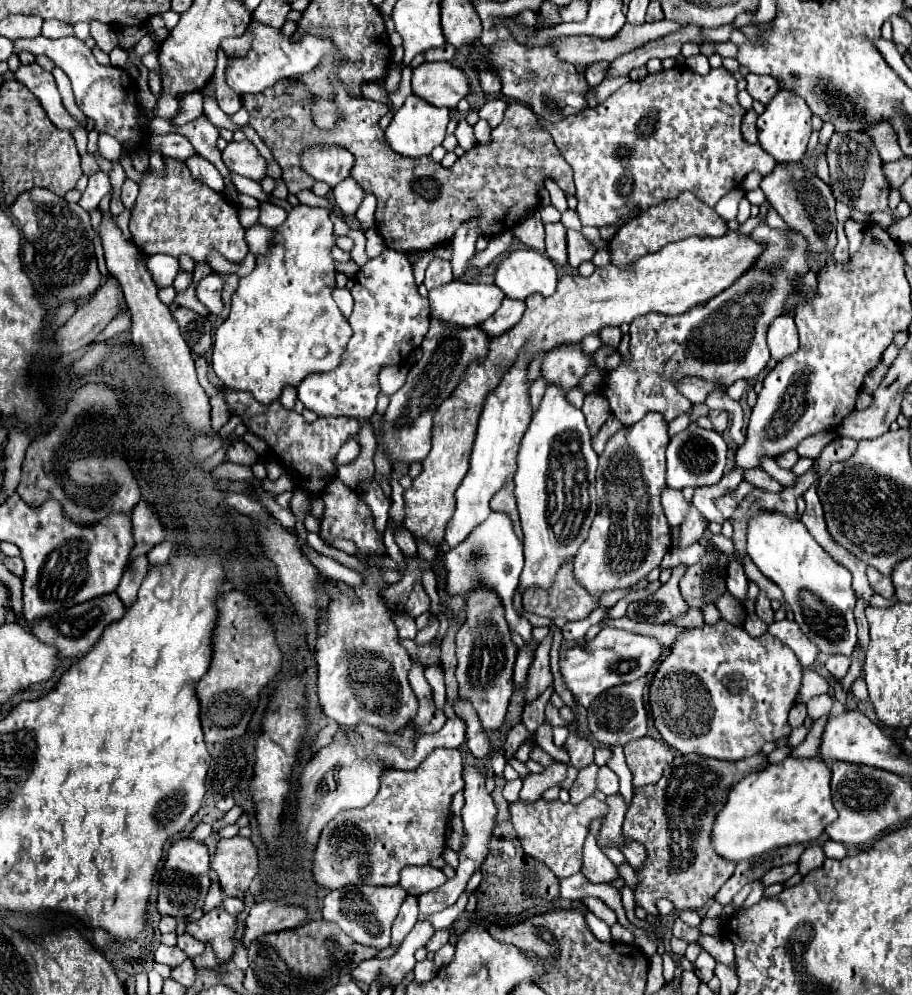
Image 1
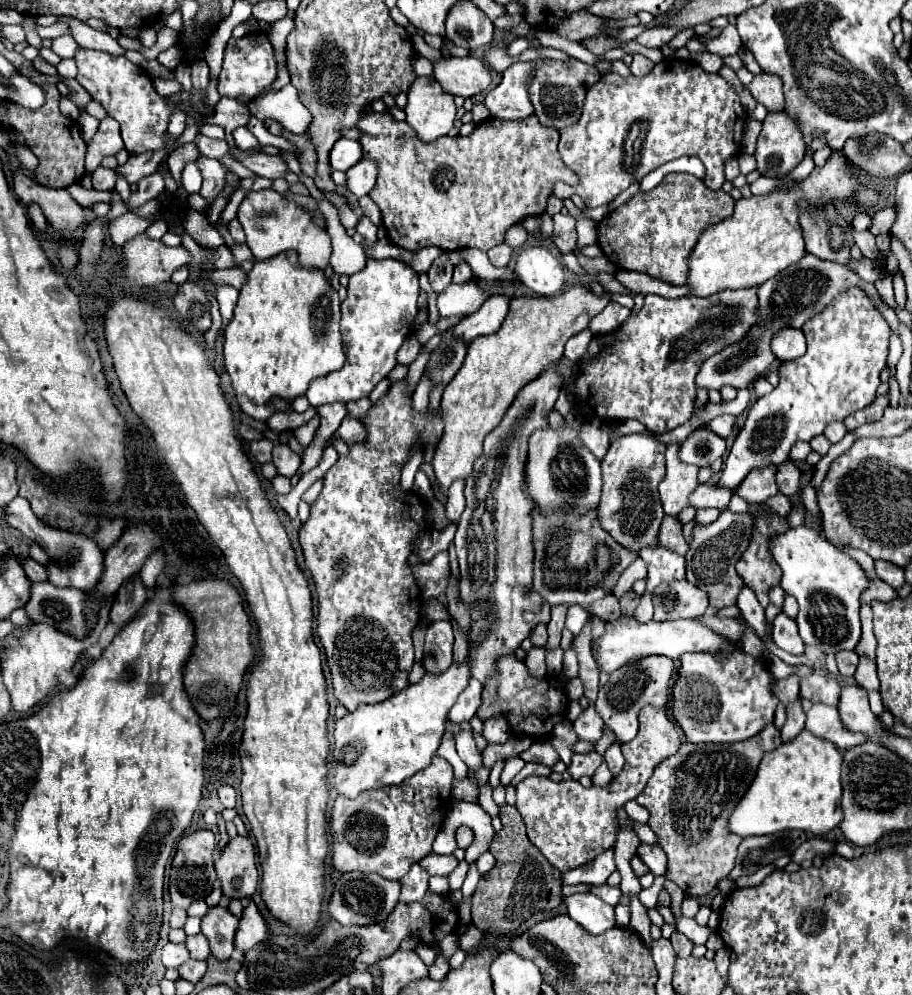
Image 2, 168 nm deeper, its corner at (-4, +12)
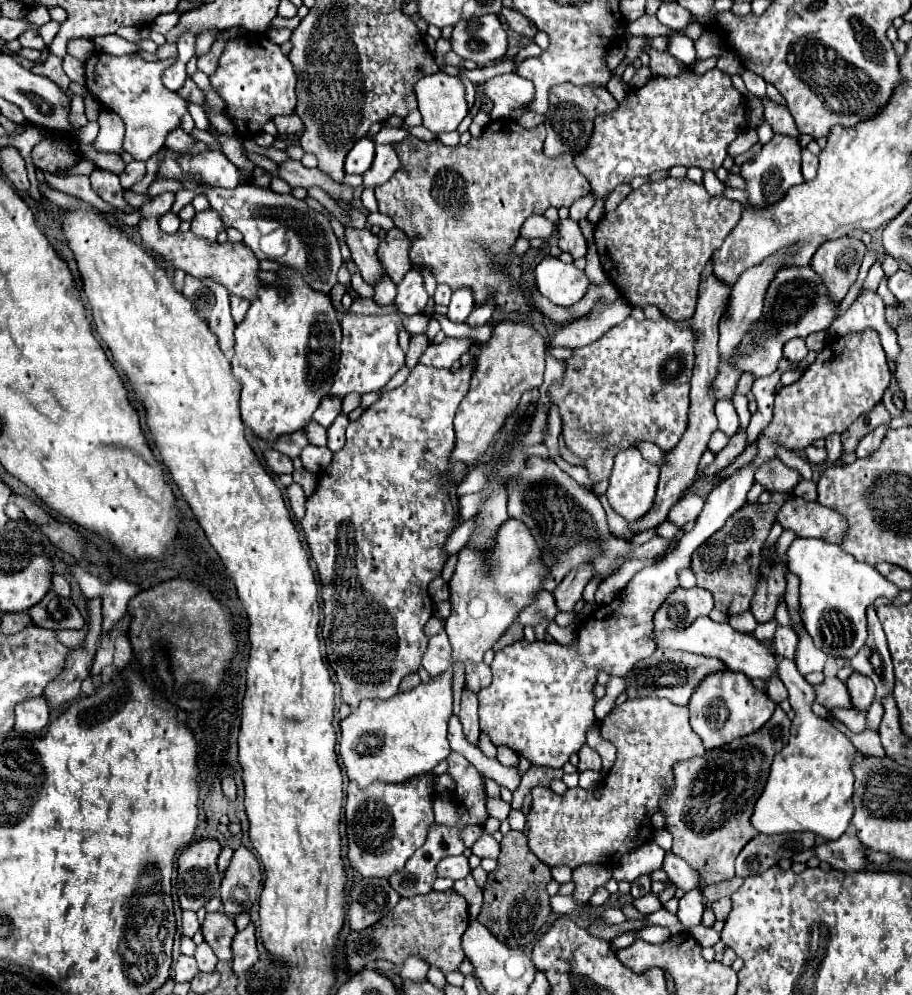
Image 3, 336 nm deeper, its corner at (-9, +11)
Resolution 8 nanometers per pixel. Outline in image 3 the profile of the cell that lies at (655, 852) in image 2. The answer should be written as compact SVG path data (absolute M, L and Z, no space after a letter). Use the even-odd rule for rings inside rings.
M671 851L665 853L663 871L667 873L669 881L673 881L683 891L691 891L699 887L699 875L695 875L695 871L691 871L691 867Z

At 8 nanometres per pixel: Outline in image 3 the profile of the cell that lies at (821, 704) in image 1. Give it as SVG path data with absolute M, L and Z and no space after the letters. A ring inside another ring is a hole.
M837 677L825 679L823 683L813 685L813 687L815 687L815 701L821 703L823 707L827 707L827 709L837 709L837 707L849 709L851 707L849 691L847 691L845 683L839 681Z

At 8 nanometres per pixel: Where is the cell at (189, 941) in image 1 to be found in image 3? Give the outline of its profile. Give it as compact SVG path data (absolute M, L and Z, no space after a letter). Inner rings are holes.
M201 943L201 945L197 945L195 959L197 959L199 971L203 971L203 973L211 973L211 971L215 971L217 959L215 959L215 953L211 951L211 947L209 947L207 943Z

